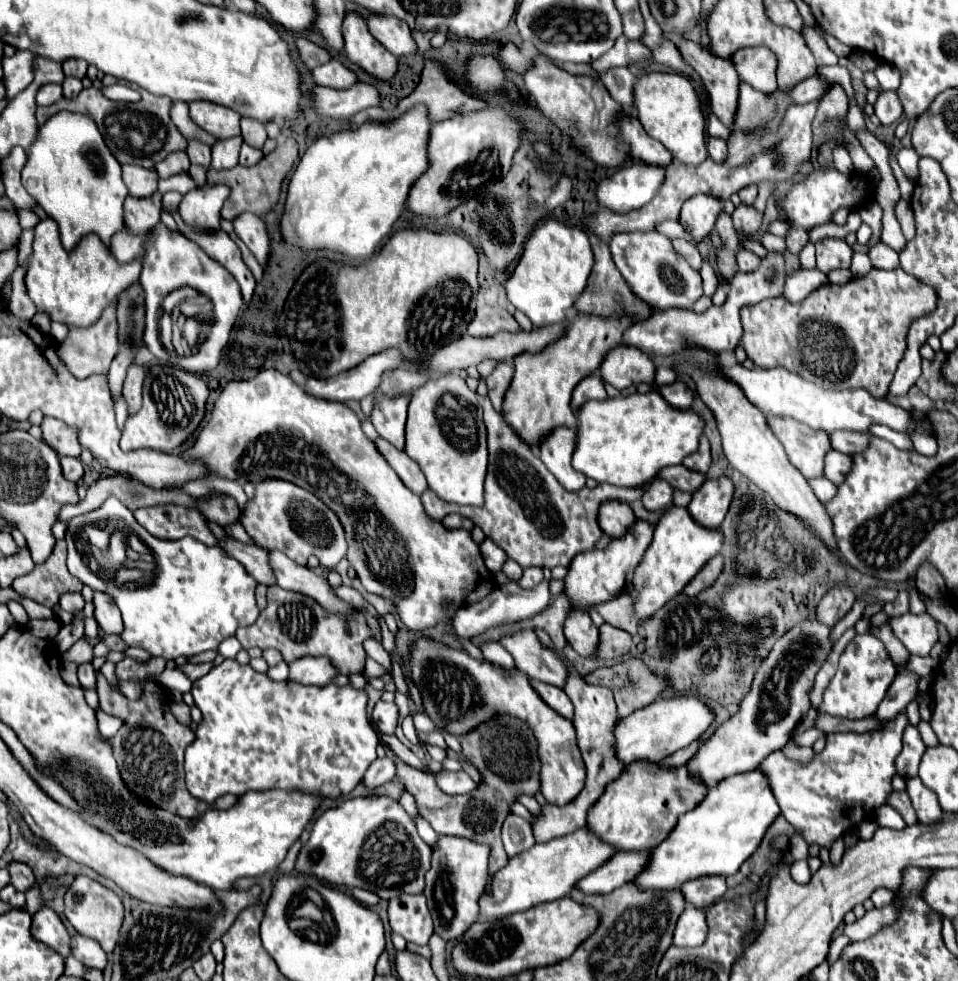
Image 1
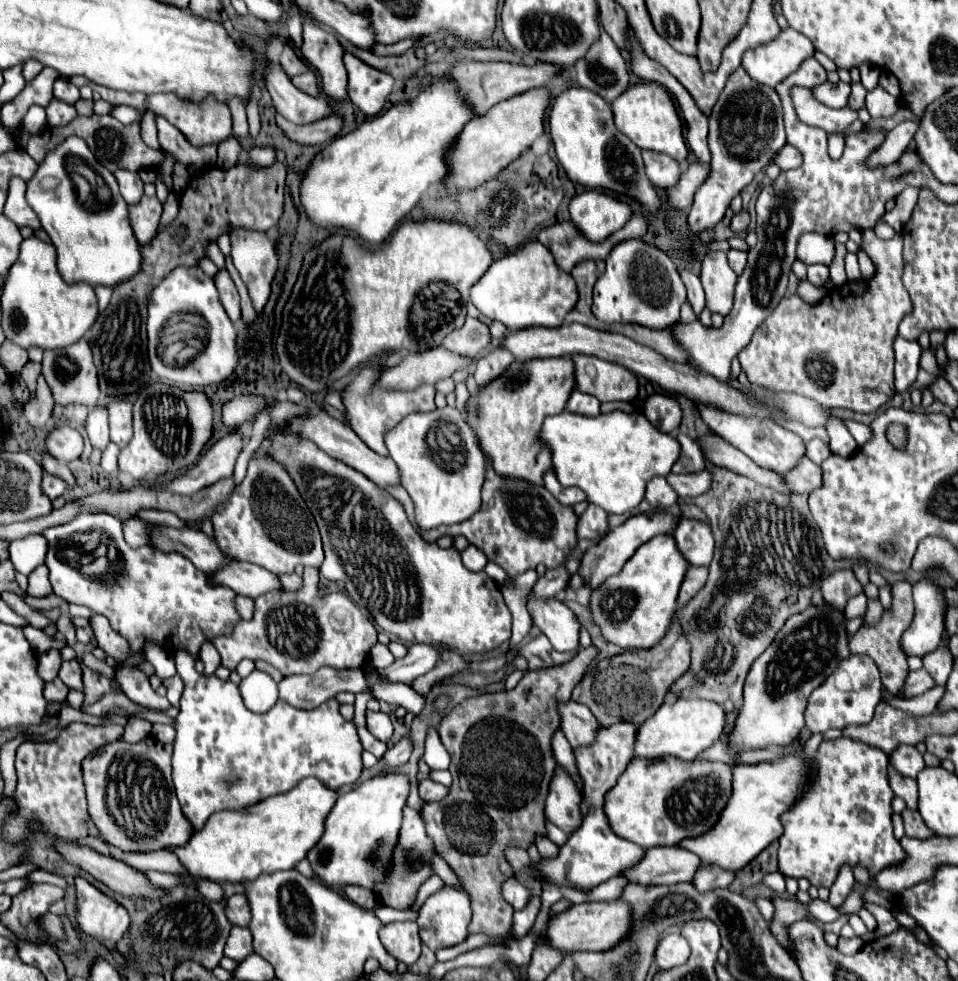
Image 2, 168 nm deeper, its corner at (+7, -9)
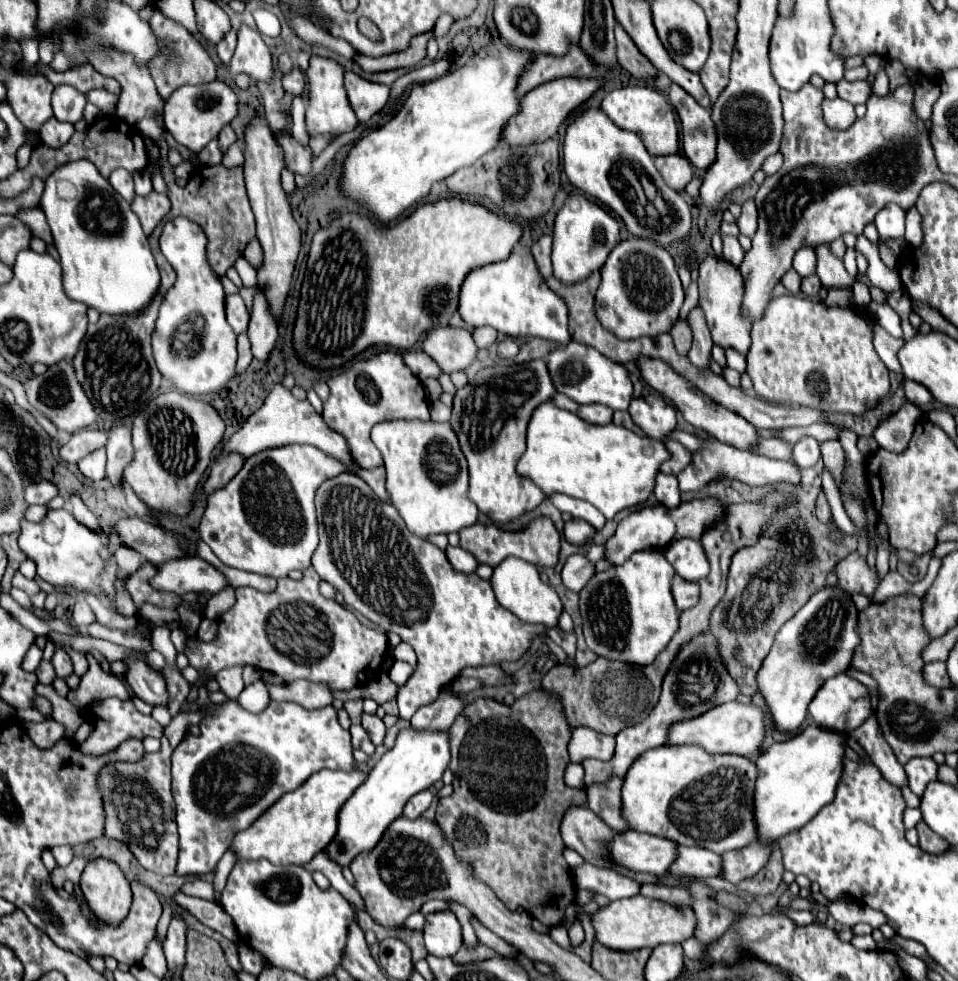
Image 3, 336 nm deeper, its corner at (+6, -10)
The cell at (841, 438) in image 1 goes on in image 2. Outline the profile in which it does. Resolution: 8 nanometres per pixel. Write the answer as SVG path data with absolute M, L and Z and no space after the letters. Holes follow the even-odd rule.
M812 439L812 441L806 443L806 457L812 459L814 463L820 465L828 455L830 455L830 449L820 439Z

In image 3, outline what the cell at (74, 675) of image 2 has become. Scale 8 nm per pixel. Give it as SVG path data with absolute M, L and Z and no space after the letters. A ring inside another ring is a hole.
M57 648L55 656L53 656L53 666L55 666L55 672L59 678L67 678L69 674L73 674L71 656L63 648Z

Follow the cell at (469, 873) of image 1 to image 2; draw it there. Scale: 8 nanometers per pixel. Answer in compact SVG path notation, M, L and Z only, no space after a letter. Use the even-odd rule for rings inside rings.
M446 885L442 891L428 897L426 903L420 907L420 917L416 921L418 927L420 927L420 939L432 951L458 945L468 937L470 917L472 917L472 909L470 909L468 893L464 889L452 889L452 887Z

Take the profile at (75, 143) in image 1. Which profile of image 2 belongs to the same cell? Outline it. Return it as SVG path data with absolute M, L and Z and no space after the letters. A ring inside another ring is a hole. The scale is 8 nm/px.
M68 137L62 145L58 145L58 149L46 155L36 175L32 177L32 181L28 181L26 199L28 199L28 205L40 217L42 229L48 233L48 237L52 239L52 245L58 251L58 271L66 283L70 285L88 283L92 287L104 285L114 289L116 285L138 275L142 265L142 253L140 253L140 243L134 237L134 231L130 227L128 205L124 203L118 191L118 183L114 175L96 161L92 151L80 137ZM42 177L56 177L60 179L60 185L56 189L44 189Z

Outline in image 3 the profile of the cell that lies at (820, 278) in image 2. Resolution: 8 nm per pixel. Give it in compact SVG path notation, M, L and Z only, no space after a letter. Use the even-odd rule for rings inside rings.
M817 274L803 278L801 290L803 290L807 296L817 296L817 294L819 294L819 290L821 290L821 280L817 280Z

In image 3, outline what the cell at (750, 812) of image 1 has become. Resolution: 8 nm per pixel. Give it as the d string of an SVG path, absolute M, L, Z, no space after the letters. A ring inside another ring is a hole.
M811 724L795 738L769 746L755 760L759 770L757 786L753 792L757 842L773 844L781 836L797 832L797 828L803 828L803 824L807 824L825 804L835 798L837 780L841 776L843 740L845 736ZM829 768L833 768L833 776L829 776Z

